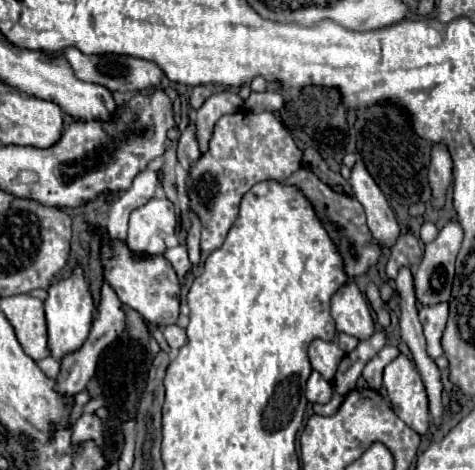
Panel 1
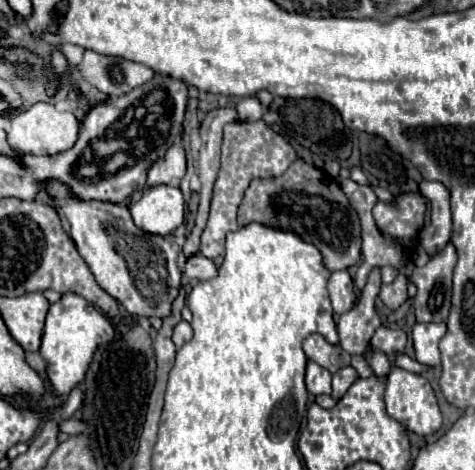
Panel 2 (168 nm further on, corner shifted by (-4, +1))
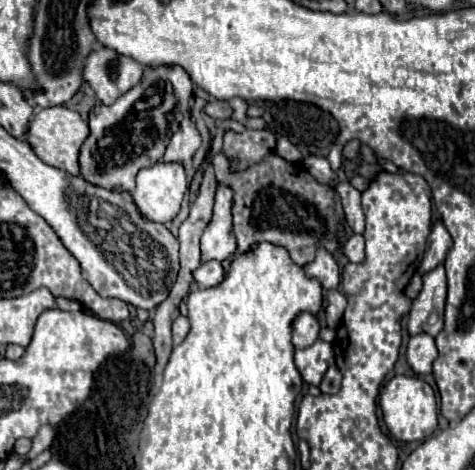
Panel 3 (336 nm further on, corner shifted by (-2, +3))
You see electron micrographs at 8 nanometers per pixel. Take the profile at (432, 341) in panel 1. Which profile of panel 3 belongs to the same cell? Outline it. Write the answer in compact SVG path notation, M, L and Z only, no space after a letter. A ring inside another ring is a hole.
M422 333L416 335L408 341L408 349L406 349L406 363L410 365L410 369L416 375L428 375L432 373L432 363L438 357L436 345L434 345L434 337Z

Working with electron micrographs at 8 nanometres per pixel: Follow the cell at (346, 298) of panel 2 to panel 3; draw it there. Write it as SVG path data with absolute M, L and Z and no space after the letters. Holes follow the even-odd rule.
M324 247L316 249L316 257L302 269L306 271L306 277L318 279L324 289L336 289L340 285L340 267Z

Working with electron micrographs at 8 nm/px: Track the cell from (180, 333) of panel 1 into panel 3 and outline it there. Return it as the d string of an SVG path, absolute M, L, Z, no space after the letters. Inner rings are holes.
M180 315L180 317L178 317L174 323L172 323L172 339L174 339L174 345L182 343L182 341L186 339L188 331L190 331L188 317L182 317L182 315Z

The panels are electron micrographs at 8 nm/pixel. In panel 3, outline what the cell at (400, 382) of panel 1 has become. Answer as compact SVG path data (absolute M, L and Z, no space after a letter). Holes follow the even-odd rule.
M396 375L392 381L388 381L380 395L380 409L388 431L394 439L400 441L424 441L438 427L438 405L434 391L426 381L418 377Z

